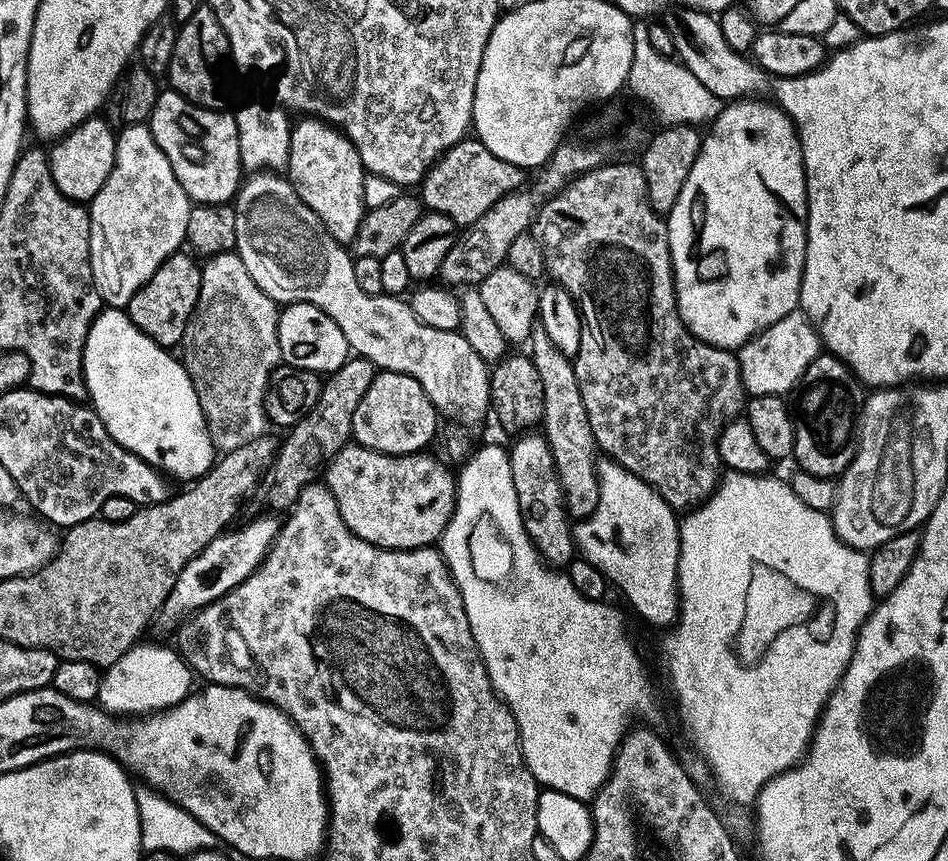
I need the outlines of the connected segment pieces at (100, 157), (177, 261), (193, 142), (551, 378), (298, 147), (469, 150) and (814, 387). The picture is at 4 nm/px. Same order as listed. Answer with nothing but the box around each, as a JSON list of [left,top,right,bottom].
[[48,118,117,202],[126,250,201,350],[150,90,240,205],[530,331,600,522],[286,118,365,246],[418,138,525,226],[792,354,866,478]]

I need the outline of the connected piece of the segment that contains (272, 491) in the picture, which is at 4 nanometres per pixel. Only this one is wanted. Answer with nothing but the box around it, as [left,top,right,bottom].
[254,355,377,514]

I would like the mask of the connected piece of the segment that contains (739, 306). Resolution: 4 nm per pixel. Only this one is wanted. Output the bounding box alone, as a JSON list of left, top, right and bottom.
[666,98,808,350]

